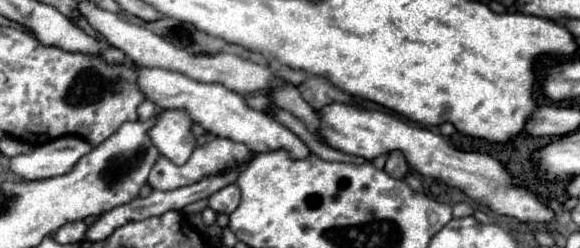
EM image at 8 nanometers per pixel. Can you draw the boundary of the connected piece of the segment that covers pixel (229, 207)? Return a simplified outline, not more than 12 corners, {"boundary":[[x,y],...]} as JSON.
{"boundary":[[237,184],[211,194],[207,204],[215,212],[231,214],[241,200]]}

